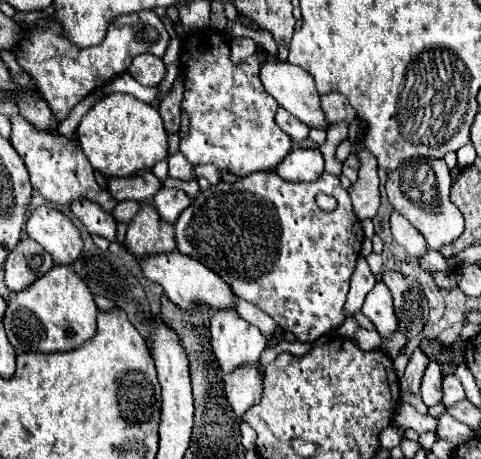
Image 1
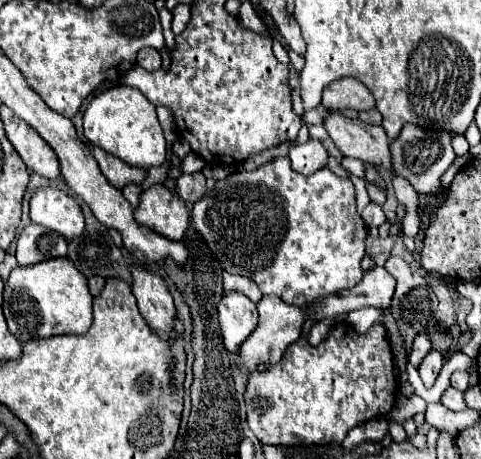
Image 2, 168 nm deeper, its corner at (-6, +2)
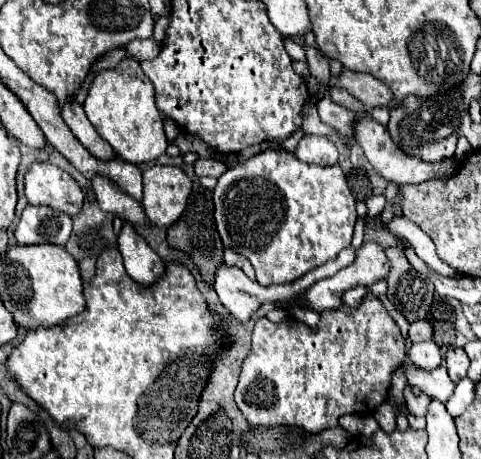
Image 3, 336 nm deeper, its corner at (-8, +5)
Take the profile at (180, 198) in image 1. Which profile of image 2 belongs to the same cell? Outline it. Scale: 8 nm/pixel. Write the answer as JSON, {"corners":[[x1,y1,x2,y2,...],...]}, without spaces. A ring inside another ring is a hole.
{"corners":[[190,173,182,175,176,181,176,195,182,197,186,203,196,203,206,193,206,177,204,173]]}

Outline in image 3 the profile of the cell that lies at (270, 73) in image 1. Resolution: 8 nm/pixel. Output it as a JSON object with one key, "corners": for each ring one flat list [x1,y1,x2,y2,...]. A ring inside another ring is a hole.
{"corners":[[366,116,366,118,360,118,356,122,356,128,354,128,354,134,356,134,356,144,360,144,364,148,364,154,366,158,370,160,370,164,374,166,376,172,380,172,386,180,390,182,396,182,398,186,402,184,420,184,420,182,426,182,426,180,434,180,434,178,448,178,456,172,456,166,458,162,454,158,444,158,440,162,424,162,420,158,414,158,414,156,408,156,404,154,390,138,388,130,378,124,374,118]]}

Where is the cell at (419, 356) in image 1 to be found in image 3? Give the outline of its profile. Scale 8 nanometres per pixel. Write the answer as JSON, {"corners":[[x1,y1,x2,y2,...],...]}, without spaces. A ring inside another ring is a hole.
{"corners":[[416,320,410,324,410,340,420,342,420,340,430,340,432,338,432,326,428,320]]}

